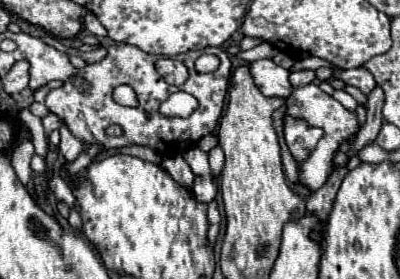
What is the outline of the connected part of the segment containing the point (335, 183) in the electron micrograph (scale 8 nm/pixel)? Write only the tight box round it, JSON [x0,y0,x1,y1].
[307,168,347,222]

